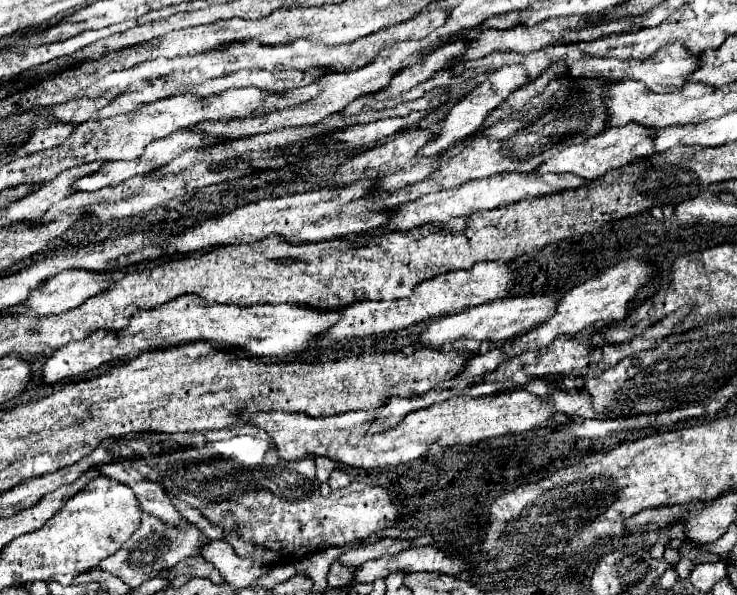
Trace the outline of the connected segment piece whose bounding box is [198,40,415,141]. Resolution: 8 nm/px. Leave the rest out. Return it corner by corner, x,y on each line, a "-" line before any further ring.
413,40
399,42
396,44
396,53
394,55
378,55
372,63
368,63
366,67
358,69
358,71
344,71
344,73
326,73
320,79
322,91
318,97
306,101
306,103
298,103
292,105
288,109
280,109
280,111
272,111
272,113
258,113
256,117
244,117
244,119
230,119
230,121
204,121
198,125
200,131
204,133
212,133
212,135
224,135
228,141
236,141
236,139
244,139
250,135
258,135
258,133
270,133
276,129
284,129
284,127
294,127
294,125
314,125
324,121
326,117
330,117
332,113
342,111
348,103
352,103
354,99
362,97
362,95
370,95
376,93
380,89
384,89
390,83
395,72
401,69
405,59
409,58
413,51

